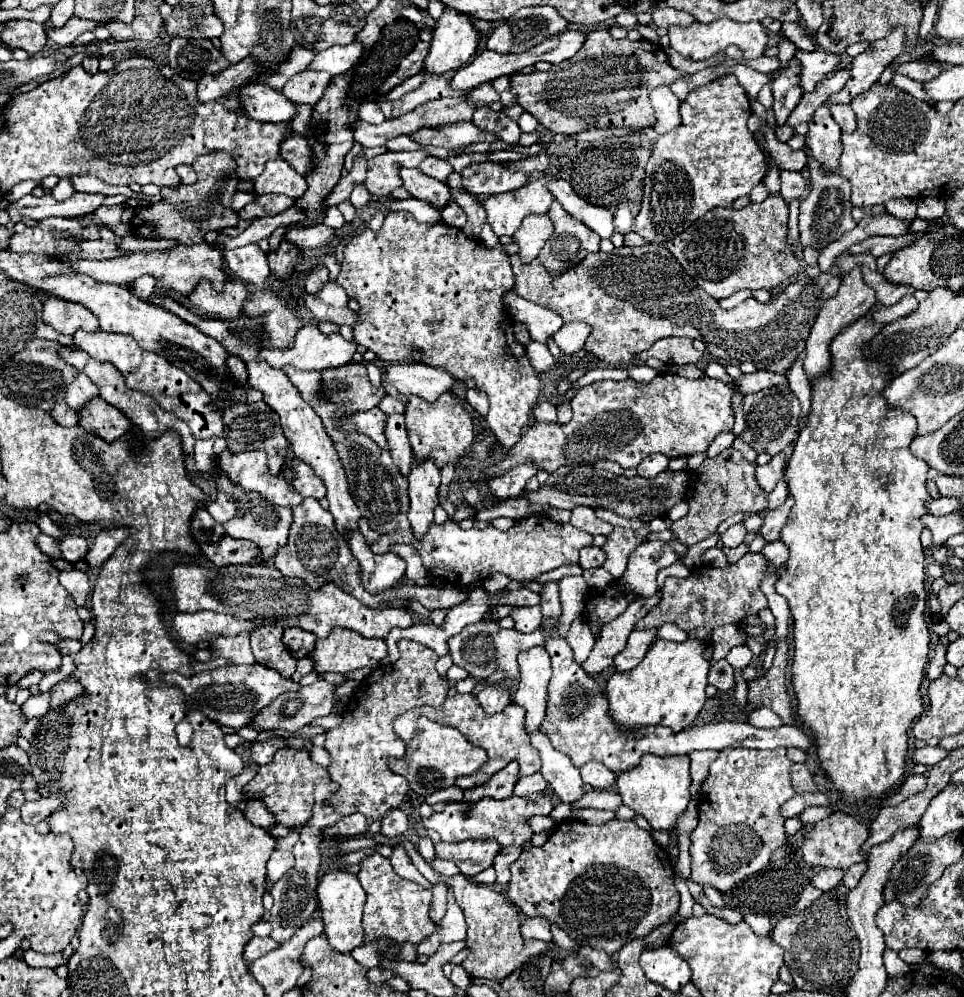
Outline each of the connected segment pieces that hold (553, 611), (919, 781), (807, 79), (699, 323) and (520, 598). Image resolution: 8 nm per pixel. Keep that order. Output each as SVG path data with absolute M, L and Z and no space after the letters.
M547 582L547 584L541 584L541 608L543 608L543 618L557 618L561 616L561 604L559 604L559 586L557 582Z
M917 774L907 776L907 778L903 780L903 784L899 786L899 790L897 790L895 794L887 796L885 800L881 800L881 804L879 804L879 806L895 806L895 804L903 802L905 798L909 798L909 796L913 796L913 794L921 792L921 790L925 788L925 782L927 782L927 778L925 778L925 776L917 776Z
M797 50L795 58L801 64L801 86L805 92L811 92L819 80L823 80L829 72L839 68L839 56L827 54L823 50L817 52Z
M655 244L641 248L623 246L615 248L613 254L589 254L577 268L559 278L551 278L539 260L523 264L517 254L511 256L515 292L557 312L563 322L587 322L593 330L585 342L585 350L607 366L631 366L637 362L635 354L649 350L653 342L667 336L685 336L707 342L715 358L753 362L757 370L787 374L791 364L803 356L819 308L839 290L839 278L823 272L817 278L801 278L789 284L767 304L749 298L733 310L721 310L717 300L707 296L683 272L667 248Z
M513 590L501 598L489 596L489 606L497 606L497 604L507 604L507 606L535 606L539 604L539 594L531 592L531 590Z

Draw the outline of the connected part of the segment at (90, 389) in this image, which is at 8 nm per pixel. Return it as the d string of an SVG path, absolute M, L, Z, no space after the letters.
M77 372L77 374L75 374L75 380L67 386L65 402L67 402L71 408L79 410L79 408L83 408L83 406L85 406L91 398L95 398L95 396L99 396L95 384L93 384L85 374Z

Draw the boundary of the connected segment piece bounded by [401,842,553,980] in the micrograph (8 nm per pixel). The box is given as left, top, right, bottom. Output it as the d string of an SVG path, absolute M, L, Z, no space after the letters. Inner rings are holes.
M403 842L401 844L407 852L411 862L417 866L417 870L431 882L431 884L445 884L457 904L461 906L465 920L467 920L467 938L465 938L465 948L469 948L471 952L467 954L467 958L461 962L461 966L465 968L465 972L471 978L487 978L487 980L503 980L505 976L509 976L515 968L521 966L521 962L529 960L531 956L539 956L539 954L547 954L551 952L551 944L547 942L539 942L539 940L525 940L521 936L519 930L519 910L511 904L511 900L507 896L503 896L501 892L475 884L473 880L465 878L463 874L455 874L455 876L443 876L439 872L435 872L425 860L423 856L415 850L415 846L411 842Z

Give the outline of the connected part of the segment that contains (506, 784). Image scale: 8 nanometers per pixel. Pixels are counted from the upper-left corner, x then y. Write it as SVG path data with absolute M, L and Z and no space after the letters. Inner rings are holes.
M509 762L501 772L497 772L495 776L491 776L491 780L483 786L465 790L463 794L463 802L471 804L475 800L483 800L483 798L495 798L495 800L505 800L511 798L513 788L515 788L515 780L517 780L519 768L517 762Z

